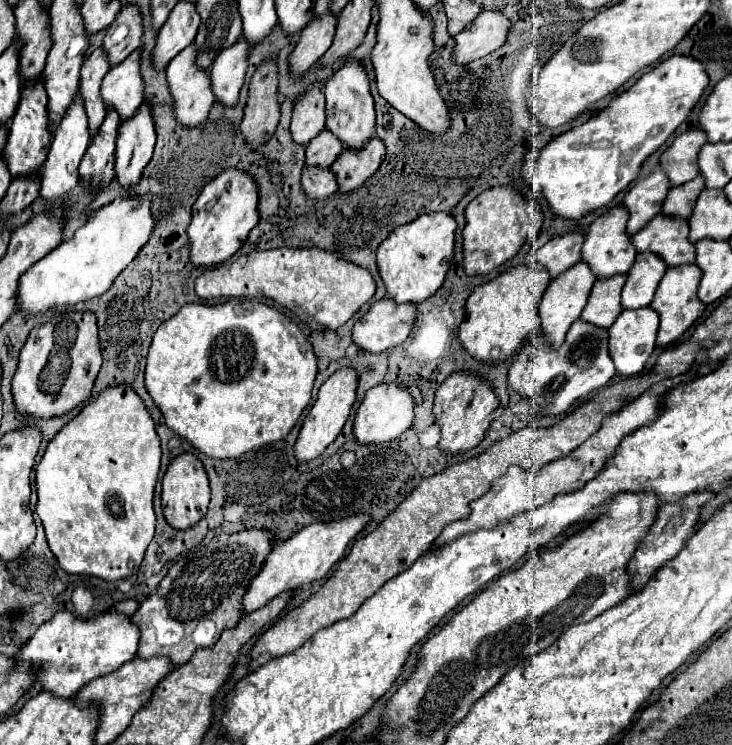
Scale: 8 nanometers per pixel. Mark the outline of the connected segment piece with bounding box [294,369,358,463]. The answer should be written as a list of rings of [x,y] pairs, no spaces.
[[[342,369],[342,371],[336,371],[318,391],[318,399],[316,403],[312,405],[312,409],[308,411],[304,423],[302,423],[302,429],[298,433],[298,439],[294,443],[294,455],[300,463],[308,463],[316,457],[322,455],[322,451],[340,435],[348,415],[350,415],[350,409],[352,409],[352,403],[356,399],[356,373],[352,369]]]

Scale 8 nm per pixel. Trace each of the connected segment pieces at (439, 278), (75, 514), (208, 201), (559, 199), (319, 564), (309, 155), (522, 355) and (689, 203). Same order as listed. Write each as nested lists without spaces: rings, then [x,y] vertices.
[[[450,213],[422,215],[406,227],[398,227],[394,235],[386,237],[386,243],[378,247],[376,265],[386,287],[386,299],[394,303],[422,303],[432,297],[444,283],[450,269],[450,257],[454,253],[456,221]]]
[[[110,387],[106,391],[102,391],[100,397],[96,397],[92,403],[88,403],[68,425],[64,425],[58,435],[48,443],[46,453],[42,457],[42,461],[36,465],[36,487],[38,487],[38,503],[36,503],[36,513],[42,519],[44,531],[46,531],[46,539],[50,545],[50,551],[54,553],[54,557],[58,559],[60,567],[66,573],[74,573],[74,575],[90,575],[90,577],[98,577],[104,581],[118,581],[118,579],[126,579],[134,573],[138,573],[142,557],[146,547],[150,545],[152,537],[154,537],[154,509],[152,509],[152,499],[154,499],[154,487],[156,487],[156,479],[158,479],[158,469],[160,469],[160,439],[154,431],[154,421],[150,417],[150,413],[146,411],[142,399],[138,399],[136,391],[130,387]]]
[[[224,171],[222,175],[218,175],[218,179],[214,179],[214,183],[208,183],[192,207],[192,219],[186,229],[190,241],[190,263],[194,267],[212,267],[232,257],[244,245],[250,229],[258,223],[256,205],[258,205],[258,191],[254,187],[254,181],[250,181],[250,177],[242,171]]]
[[[672,55],[644,73],[590,121],[552,139],[540,151],[528,151],[522,175],[528,183],[542,189],[554,215],[578,221],[582,215],[610,203],[638,177],[646,157],[666,143],[706,87],[708,75],[700,61],[686,55]]]
[[[354,515],[352,519],[342,519],[340,523],[306,525],[288,541],[276,545],[264,559],[256,577],[248,583],[248,589],[242,597],[242,613],[246,615],[250,611],[256,611],[258,607],[262,607],[272,597],[284,591],[298,591],[304,585],[310,585],[312,581],[322,579],[330,571],[330,567],[344,555],[348,543],[364,529],[368,519],[370,519],[368,515]]]
[[[322,131],[322,135],[318,135],[318,139],[312,139],[310,145],[306,147],[306,165],[326,169],[334,163],[340,151],[342,143],[338,143],[338,139],[330,135],[330,131]]]
[[[576,319],[566,333],[566,341],[558,349],[552,349],[544,337],[530,339],[510,365],[508,387],[518,395],[534,399],[540,405],[542,415],[560,415],[580,397],[602,389],[612,377],[614,365],[608,355],[608,331]]]
[[[698,175],[690,183],[684,183],[682,187],[672,187],[668,191],[664,203],[662,203],[662,215],[688,219],[692,215],[694,203],[696,203],[696,199],[698,199],[698,195],[700,195],[702,189],[704,189],[702,175]]]

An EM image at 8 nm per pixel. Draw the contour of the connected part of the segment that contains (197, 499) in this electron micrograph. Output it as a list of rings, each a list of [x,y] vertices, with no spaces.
[[[182,453],[176,459],[172,459],[162,479],[162,507],[164,507],[162,511],[168,525],[180,531],[198,525],[208,511],[208,503],[210,503],[210,485],[198,457],[192,453]]]

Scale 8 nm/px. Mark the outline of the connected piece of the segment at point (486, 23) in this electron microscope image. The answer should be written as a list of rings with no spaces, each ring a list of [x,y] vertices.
[[[482,11],[468,27],[464,27],[464,31],[454,37],[456,45],[452,49],[452,61],[456,65],[466,65],[496,51],[506,41],[508,27],[510,25],[504,15]]]

